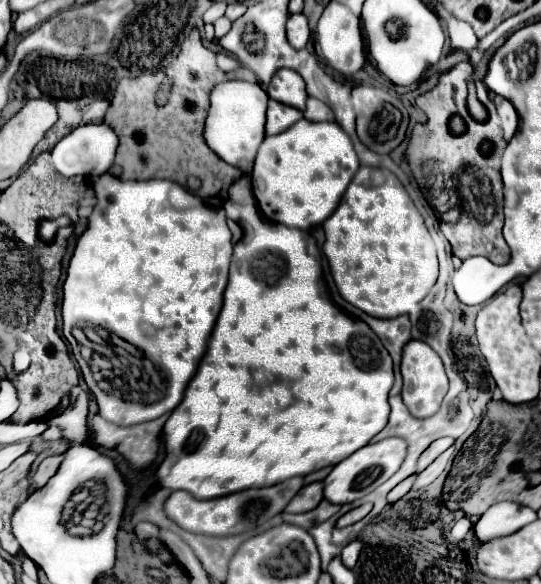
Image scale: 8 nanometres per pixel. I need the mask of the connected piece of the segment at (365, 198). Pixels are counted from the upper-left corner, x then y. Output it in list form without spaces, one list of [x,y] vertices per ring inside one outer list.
[[[362,166],[356,172],[354,180],[342,196],[340,206],[324,222],[324,232],[326,242],[322,250],[328,258],[330,272],[340,296],[370,316],[396,318],[408,314],[410,308],[430,292],[438,278],[438,258],[432,236],[424,226],[424,220],[416,210],[414,202],[410,200],[406,188],[386,168]]]

